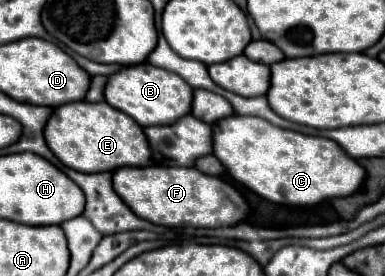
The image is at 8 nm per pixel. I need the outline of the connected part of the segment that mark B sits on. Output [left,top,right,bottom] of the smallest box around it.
[105,63,193,127]

